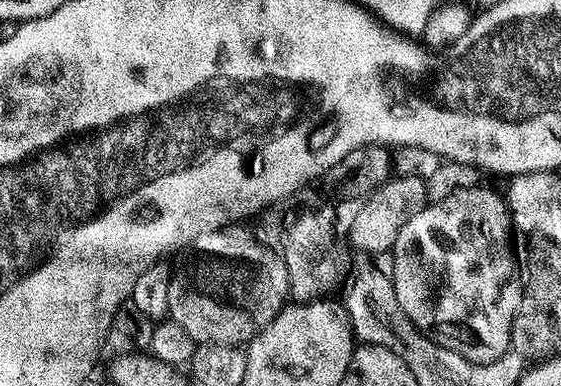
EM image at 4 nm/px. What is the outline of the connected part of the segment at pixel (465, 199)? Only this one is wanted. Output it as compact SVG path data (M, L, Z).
M484 185L463 188L445 200L430 202L399 229L391 252L391 278L395 298L417 330L428 335L443 349L459 353L472 363L494 363L510 350L509 338L515 313L519 309L523 286L522 268L517 268L509 234L514 234L513 218L504 198Z

